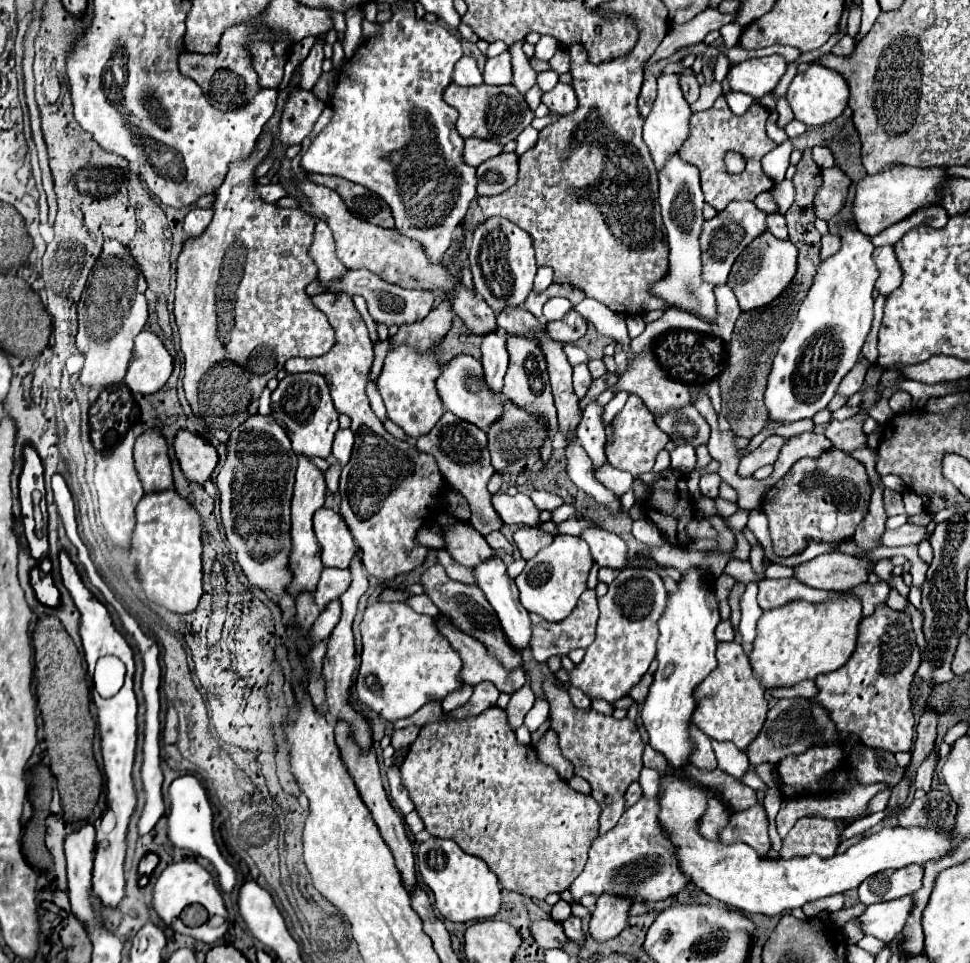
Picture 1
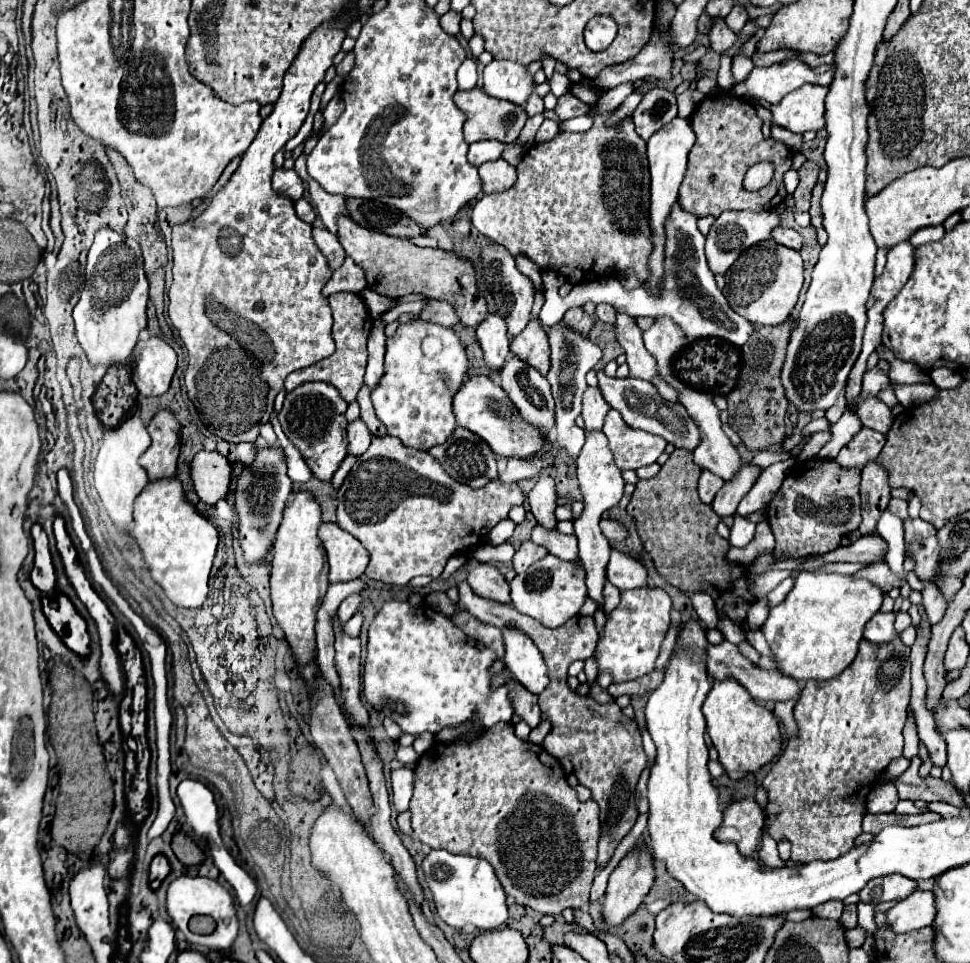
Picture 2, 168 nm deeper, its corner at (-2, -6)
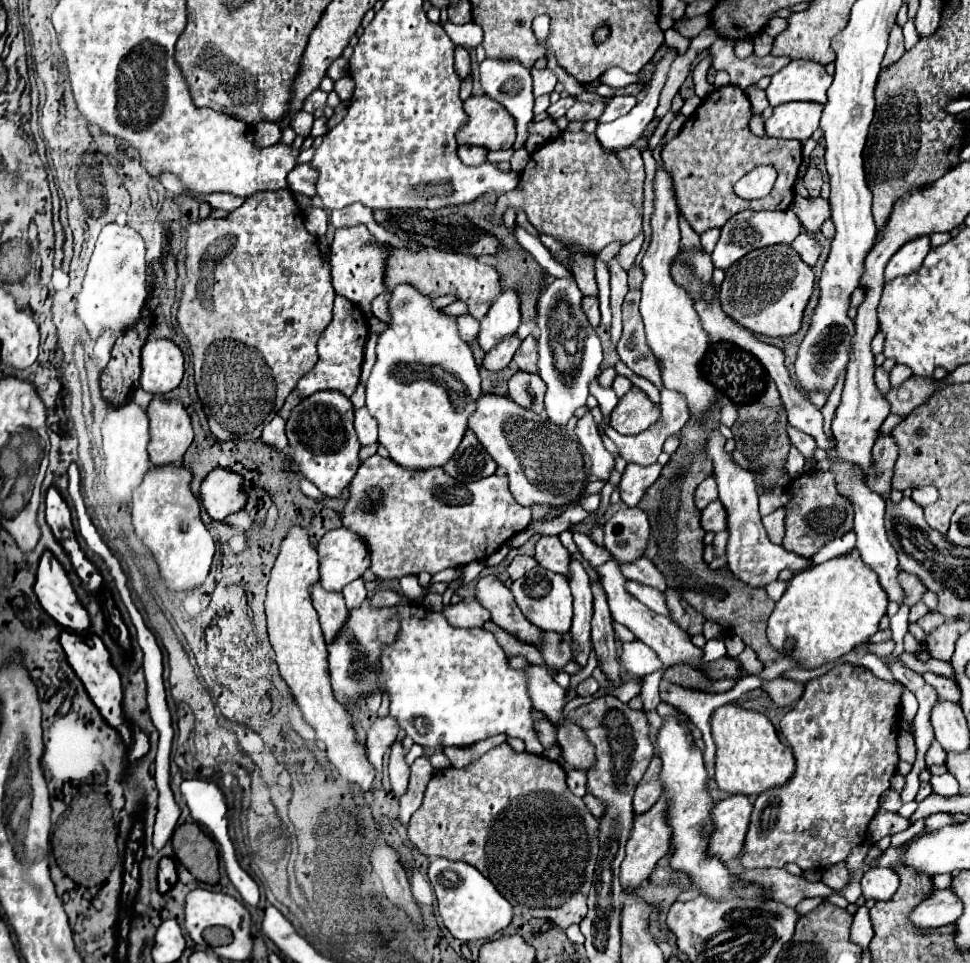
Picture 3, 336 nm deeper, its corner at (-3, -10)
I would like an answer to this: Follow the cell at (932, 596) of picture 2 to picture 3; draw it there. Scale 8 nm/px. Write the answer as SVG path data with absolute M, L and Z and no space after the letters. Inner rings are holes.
M928 613L928 615L924 615L922 619L918 619L918 625L924 629L924 631L930 631L932 627L938 627L938 623L942 623L942 621L946 621L946 619L940 619L940 615L936 615L936 613Z

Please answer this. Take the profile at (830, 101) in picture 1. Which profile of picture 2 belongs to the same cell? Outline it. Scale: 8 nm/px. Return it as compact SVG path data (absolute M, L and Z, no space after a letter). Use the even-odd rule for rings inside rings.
M811 83L791 91L791 95L785 95L781 103L771 107L773 123L793 133L823 129L827 93L829 93L829 87L811 85Z

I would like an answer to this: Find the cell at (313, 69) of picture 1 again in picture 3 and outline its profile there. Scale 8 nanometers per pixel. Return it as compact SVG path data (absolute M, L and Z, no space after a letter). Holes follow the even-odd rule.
M316 89L316 91L312 91L312 93L304 99L302 109L308 111L308 113L314 113L314 111L316 111L318 107L322 107L324 103L326 103L326 93L320 91L320 89Z

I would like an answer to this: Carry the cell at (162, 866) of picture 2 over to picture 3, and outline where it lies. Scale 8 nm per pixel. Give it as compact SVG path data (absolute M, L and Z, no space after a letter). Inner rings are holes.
M164 857L160 861L160 869L158 869L158 887L160 887L160 893L170 891L176 881L178 881L178 875L176 875L174 859L172 857Z

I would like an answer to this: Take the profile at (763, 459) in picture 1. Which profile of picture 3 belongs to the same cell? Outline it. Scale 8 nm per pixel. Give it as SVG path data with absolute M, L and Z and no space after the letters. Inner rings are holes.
M712 501L702 509L700 525L706 533L724 531L724 507L720 507L720 501Z

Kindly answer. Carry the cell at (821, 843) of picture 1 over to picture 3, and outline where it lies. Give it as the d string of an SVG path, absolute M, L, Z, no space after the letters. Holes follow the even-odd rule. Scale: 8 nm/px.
M838 663L826 675L806 683L800 701L780 721L780 731L796 757L796 773L784 787L756 797L740 859L744 869L784 867L786 863L796 863L804 871L822 871L842 863L850 849L866 841L868 823L880 807L882 793L890 789L890 779L898 765L896 737L900 731L900 697L900 683L882 681L868 669L846 663Z

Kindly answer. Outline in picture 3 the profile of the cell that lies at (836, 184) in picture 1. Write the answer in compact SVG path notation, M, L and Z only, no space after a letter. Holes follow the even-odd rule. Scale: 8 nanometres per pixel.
M796 195L790 209L798 215L804 229L810 231L810 233L820 231L822 223L830 217L830 203L826 199L822 199L822 197L804 199L802 195Z

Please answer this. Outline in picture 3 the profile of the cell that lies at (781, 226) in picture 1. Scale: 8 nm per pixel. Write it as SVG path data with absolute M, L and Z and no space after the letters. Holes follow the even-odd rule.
M800 233L800 235L794 239L792 249L796 249L796 251L800 253L800 257L804 259L804 263L808 263L810 267L816 265L818 257L820 257L820 251L822 251L820 243L818 243L812 235L808 235L808 233Z

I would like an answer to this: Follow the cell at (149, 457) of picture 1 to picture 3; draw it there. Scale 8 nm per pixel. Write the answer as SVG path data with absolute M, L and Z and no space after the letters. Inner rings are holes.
M154 395L148 405L150 417L150 461L152 465L182 463L186 449L192 443L192 423L180 399L164 399Z

